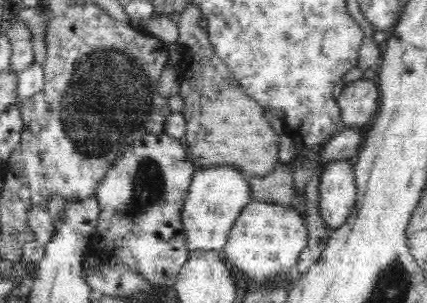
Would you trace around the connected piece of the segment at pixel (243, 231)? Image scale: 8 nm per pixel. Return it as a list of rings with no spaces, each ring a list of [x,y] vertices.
[[[253,200],[238,215],[234,227],[230,229],[221,254],[229,265],[235,265],[238,270],[246,273],[252,285],[258,287],[263,286],[266,281],[294,275],[300,254],[304,251],[306,243],[308,243],[308,230],[306,229],[305,218],[299,214],[299,211],[292,207]]]

